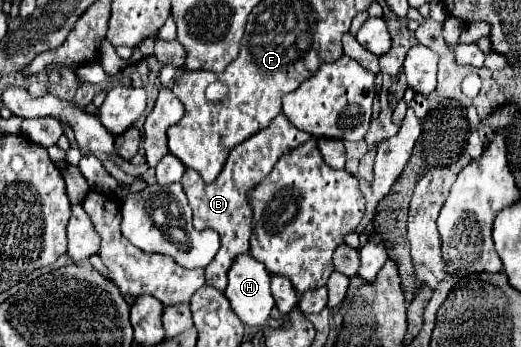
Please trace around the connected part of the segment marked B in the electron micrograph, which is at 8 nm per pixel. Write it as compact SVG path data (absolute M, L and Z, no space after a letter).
M278 114L270 122L268 128L252 134L242 144L238 144L230 150L224 170L212 184L204 184L202 176L196 170L186 168L186 172L182 176L182 186L186 190L186 196L188 196L192 212L194 212L194 228L198 232L216 230L220 234L220 242L222 242L214 260L206 266L206 284L210 284L218 290L226 288L226 272L228 272L230 264L234 262L234 258L238 254L248 252L248 240L252 234L252 220L254 220L252 204L250 204L252 190L264 178L270 176L270 172L274 170L274 164L278 162L280 156L288 154L290 150L302 146L308 140L310 140L310 134L292 126L284 114Z

